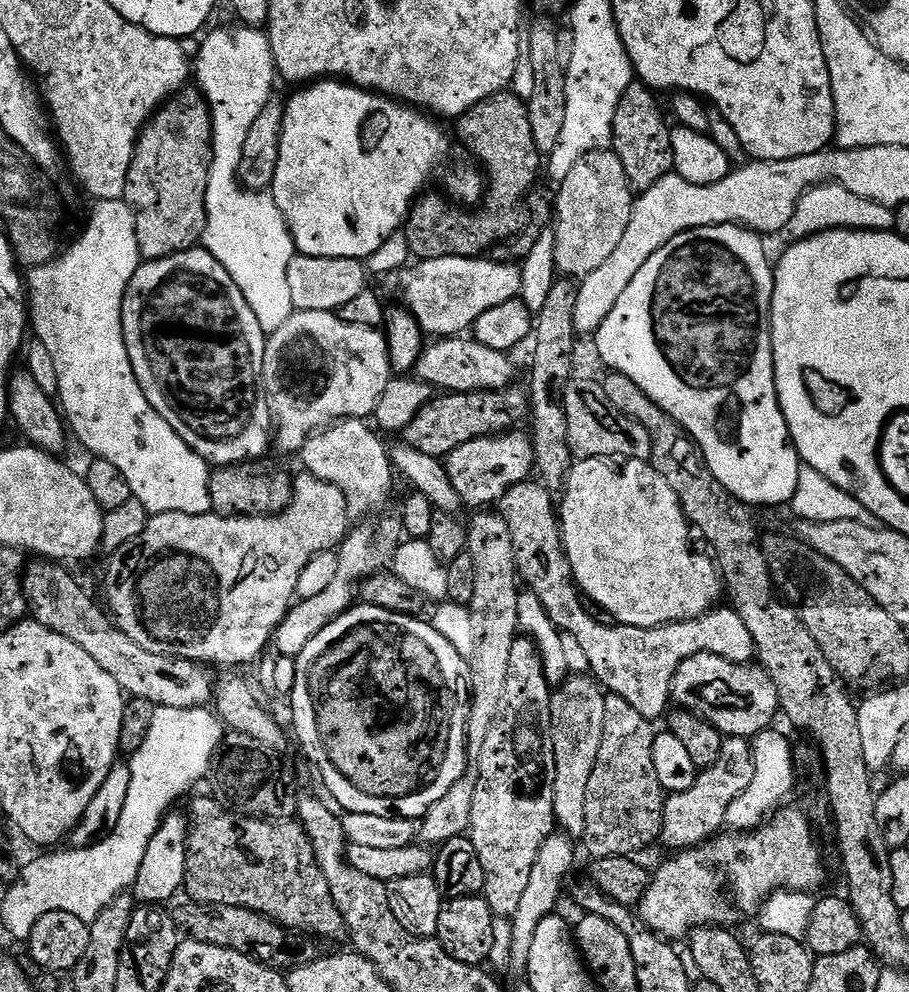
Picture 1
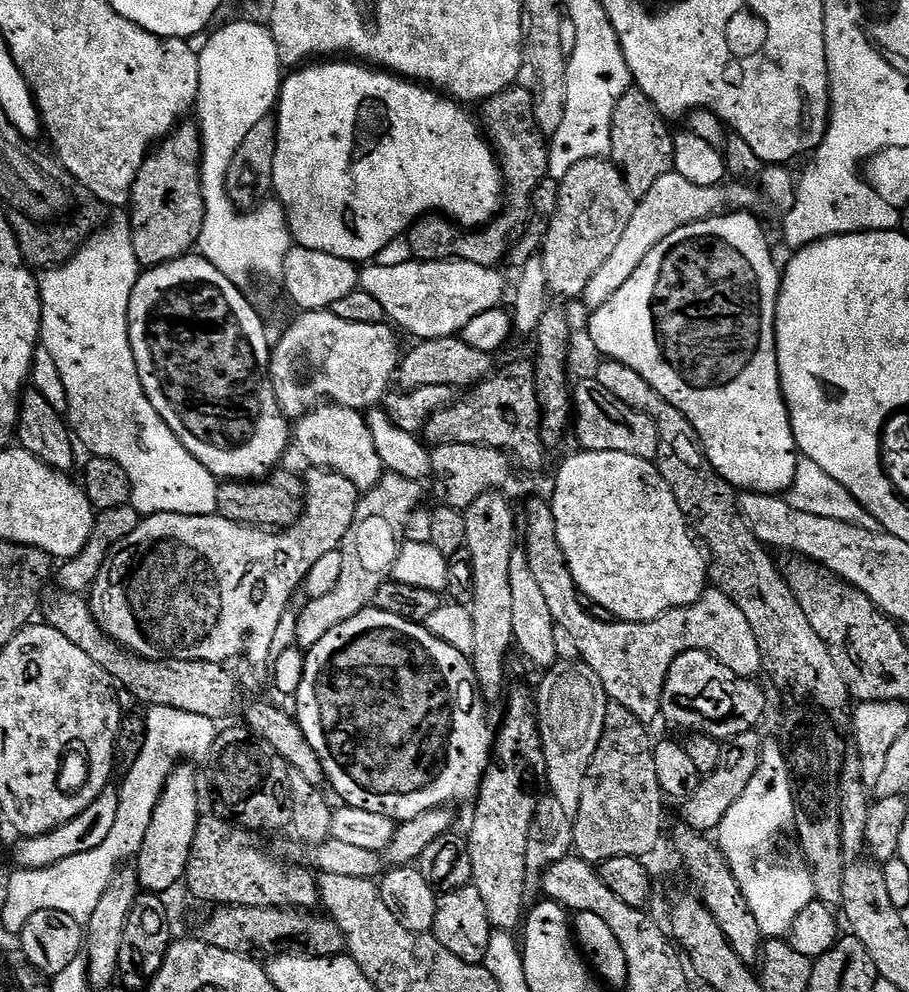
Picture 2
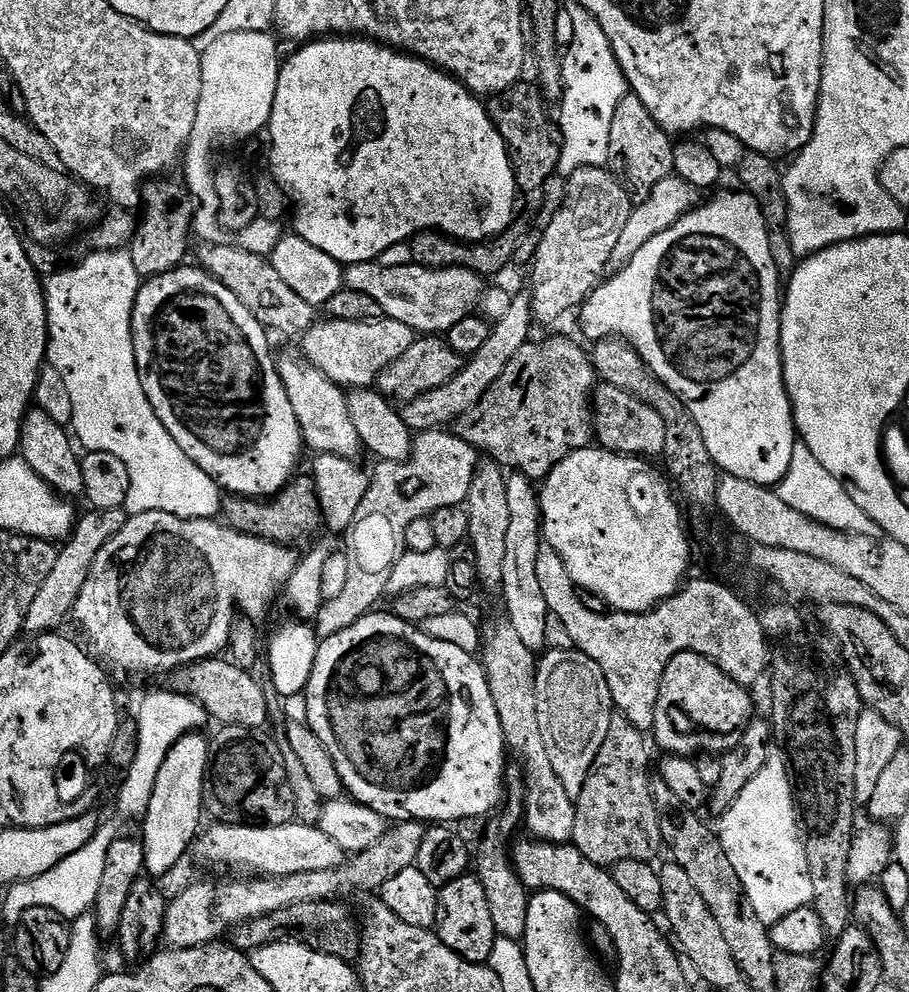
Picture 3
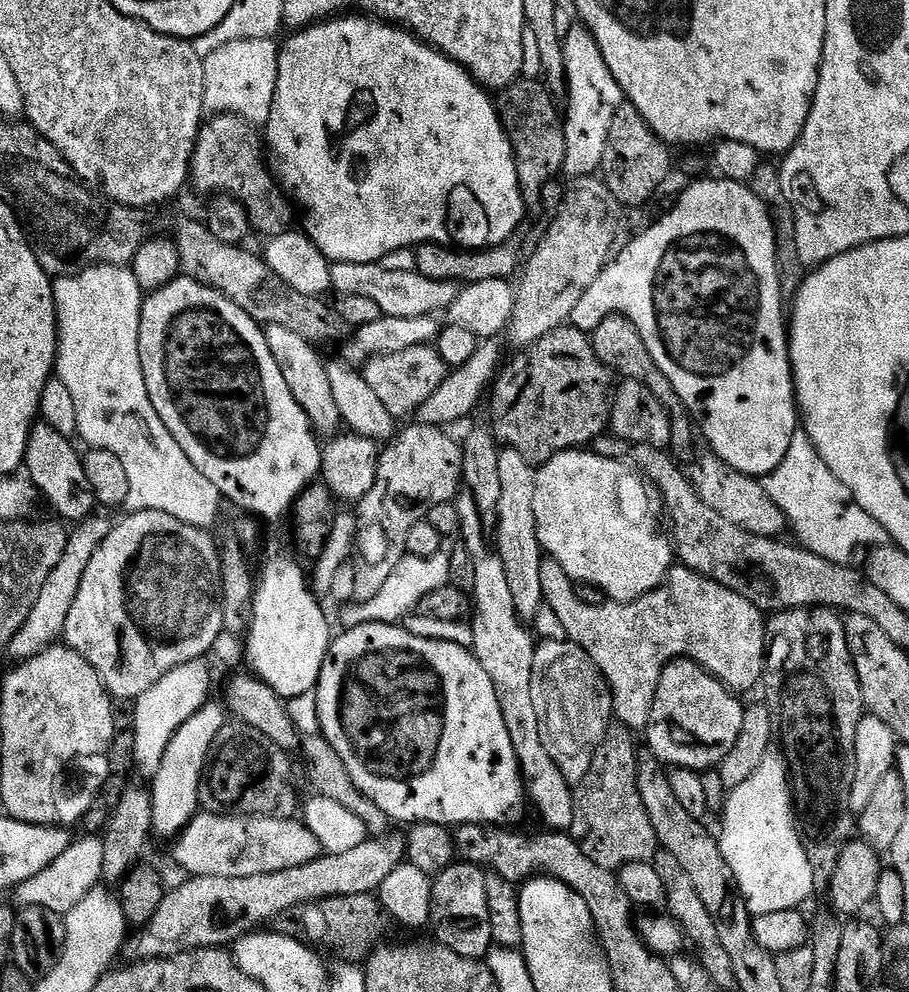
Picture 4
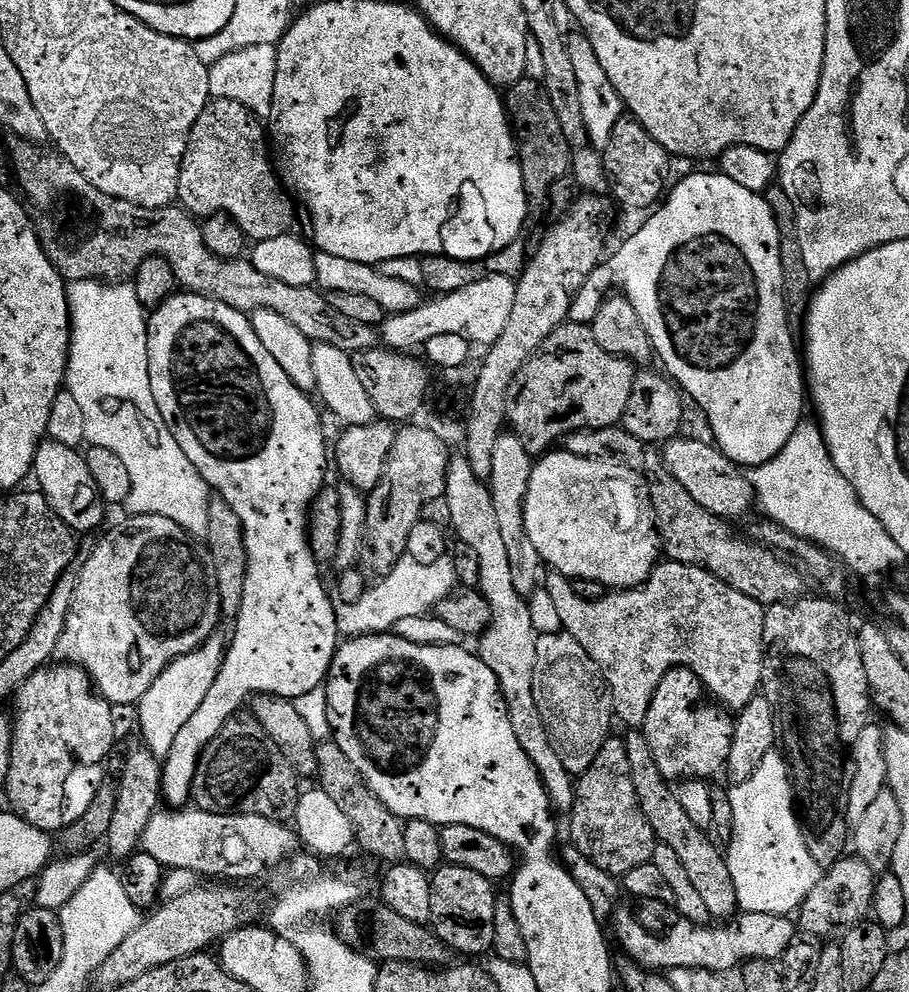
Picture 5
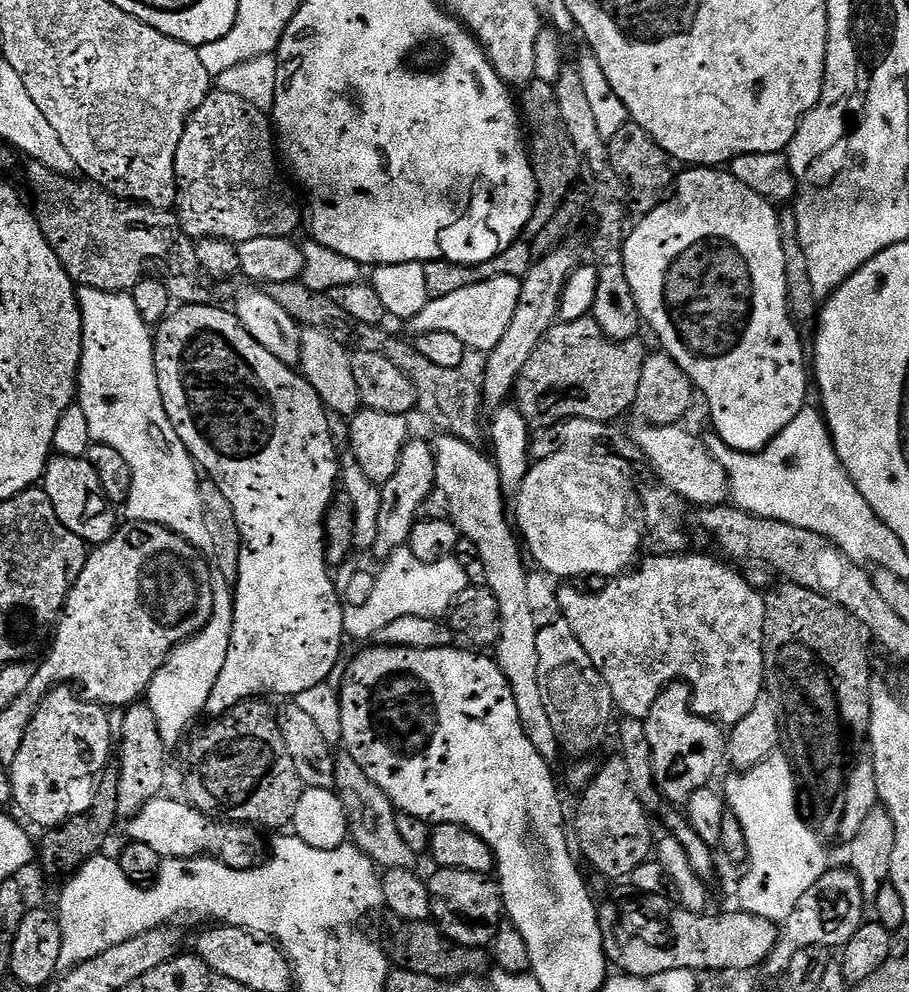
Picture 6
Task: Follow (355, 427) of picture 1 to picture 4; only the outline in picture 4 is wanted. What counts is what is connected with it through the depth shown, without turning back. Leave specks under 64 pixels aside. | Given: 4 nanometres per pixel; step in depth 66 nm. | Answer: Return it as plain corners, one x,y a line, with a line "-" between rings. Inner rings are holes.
273,324
264,328
264,337
270,346
270,354
274,354
274,362
278,362
282,370
282,378
286,378
286,386
290,386
290,394
294,394
298,406
306,410
306,418
310,418
313,429
321,437
335,437
341,431
342,421
338,414
338,402
334,402
334,393
330,390
328,364
316,353
319,352
317,345
286,330
286,326

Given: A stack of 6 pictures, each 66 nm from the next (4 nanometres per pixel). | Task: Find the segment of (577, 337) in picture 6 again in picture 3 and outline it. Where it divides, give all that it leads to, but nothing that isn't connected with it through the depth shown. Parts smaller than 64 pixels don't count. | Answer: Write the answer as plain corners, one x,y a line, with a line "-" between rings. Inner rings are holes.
551,336
541,344
524,344
510,358
510,366
506,366
502,378
482,394
478,406
466,410
454,422
458,438
533,482
543,482
554,466
571,452
589,447
594,440
594,393
598,377
592,357
583,352
581,345
564,336

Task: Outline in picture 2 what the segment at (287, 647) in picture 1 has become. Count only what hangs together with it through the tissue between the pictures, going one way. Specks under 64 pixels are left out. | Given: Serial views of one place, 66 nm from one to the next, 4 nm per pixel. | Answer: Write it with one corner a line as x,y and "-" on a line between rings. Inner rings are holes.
390,471
373,488
361,495
360,504
356,507
356,517
346,530
344,543
338,551
342,554
342,578
338,578
338,586
330,590
330,594
322,594
322,598
308,600
308,609
298,616
295,643
305,649
330,634
334,626
342,626
346,618
354,618
354,614
363,612
375,601
378,590
389,583
392,567
400,553
400,545
405,543
404,531
408,516
421,507
424,496
421,481
411,480

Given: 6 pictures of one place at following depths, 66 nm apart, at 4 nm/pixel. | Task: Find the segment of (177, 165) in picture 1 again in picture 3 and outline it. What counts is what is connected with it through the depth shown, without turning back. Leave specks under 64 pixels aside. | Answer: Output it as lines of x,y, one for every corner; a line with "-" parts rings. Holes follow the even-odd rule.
172,178
149,179
142,188
142,211
130,245
134,270
138,270
141,278
161,276
181,267
188,252
188,239
194,236
197,203
187,183
168,179

